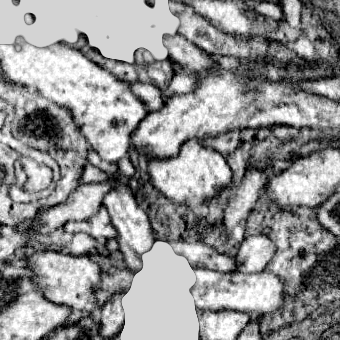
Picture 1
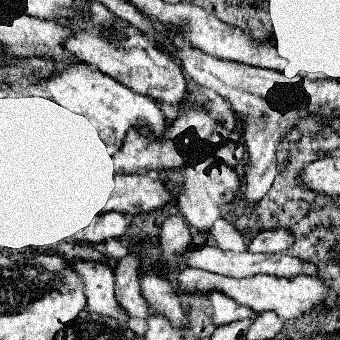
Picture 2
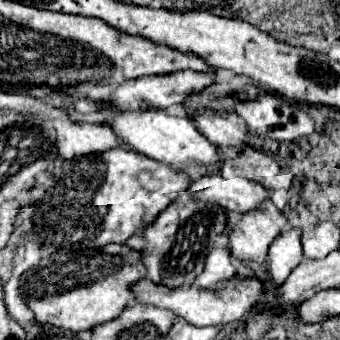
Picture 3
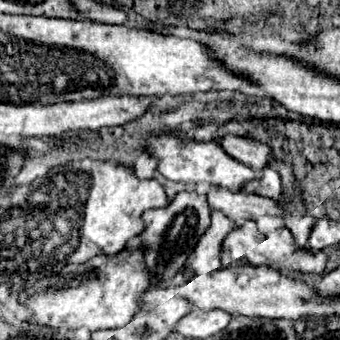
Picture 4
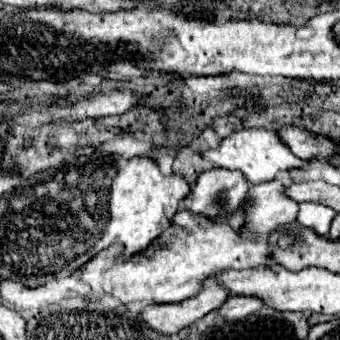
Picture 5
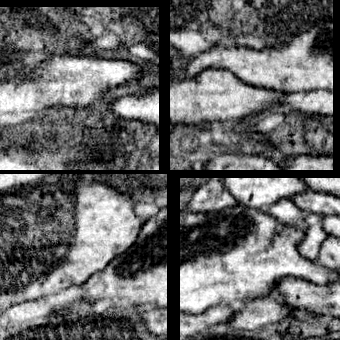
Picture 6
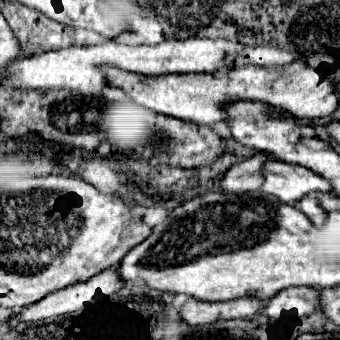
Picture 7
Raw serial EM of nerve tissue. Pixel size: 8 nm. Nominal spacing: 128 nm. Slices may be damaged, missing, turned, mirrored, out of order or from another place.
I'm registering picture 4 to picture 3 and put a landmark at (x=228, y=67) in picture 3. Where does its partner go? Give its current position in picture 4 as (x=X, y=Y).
(x=218, y=73)

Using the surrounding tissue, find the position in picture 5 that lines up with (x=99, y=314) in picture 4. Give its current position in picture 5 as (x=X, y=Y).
(x=133, y=297)

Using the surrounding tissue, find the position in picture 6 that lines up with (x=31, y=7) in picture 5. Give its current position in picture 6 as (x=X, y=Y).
(x=2, y=22)

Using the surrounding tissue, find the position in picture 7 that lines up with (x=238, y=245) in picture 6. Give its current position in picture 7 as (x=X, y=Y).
(x=244, y=240)

